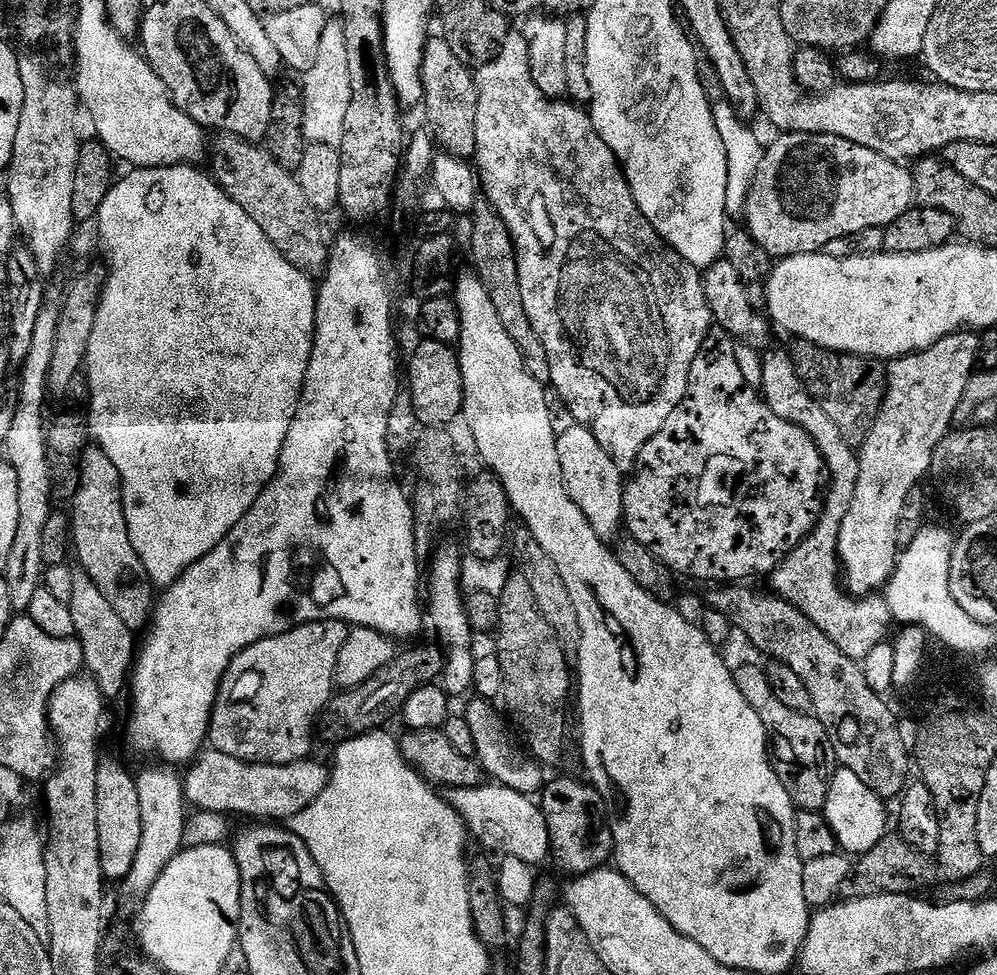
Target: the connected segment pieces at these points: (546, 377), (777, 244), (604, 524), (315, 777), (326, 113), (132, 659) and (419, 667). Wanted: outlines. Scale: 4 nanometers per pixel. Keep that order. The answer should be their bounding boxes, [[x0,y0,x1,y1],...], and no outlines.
[[471,202,551,385],[743,132,917,258],[556,426,625,542],[182,750,329,822],[302,19,350,148],[67,570,138,702],[318,644,446,742]]

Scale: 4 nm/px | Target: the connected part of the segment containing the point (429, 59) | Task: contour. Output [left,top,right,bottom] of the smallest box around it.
[422,38,478,161]

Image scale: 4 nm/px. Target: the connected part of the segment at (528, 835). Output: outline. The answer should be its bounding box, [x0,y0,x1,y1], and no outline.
[446,782,550,866]

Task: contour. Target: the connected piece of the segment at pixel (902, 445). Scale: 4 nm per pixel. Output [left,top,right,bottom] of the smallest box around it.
[838,331,981,598]

